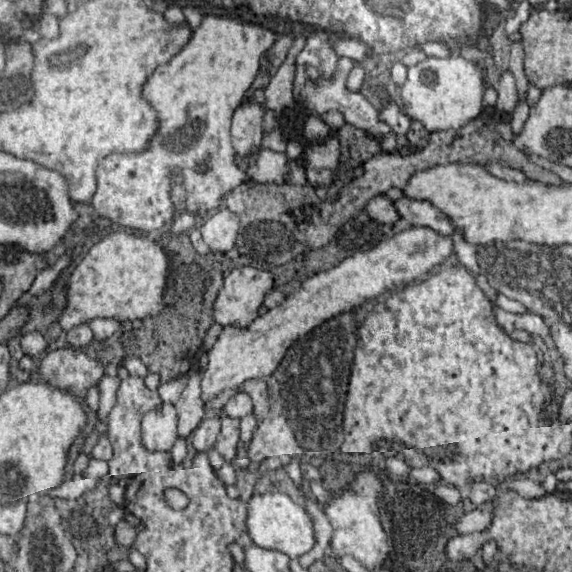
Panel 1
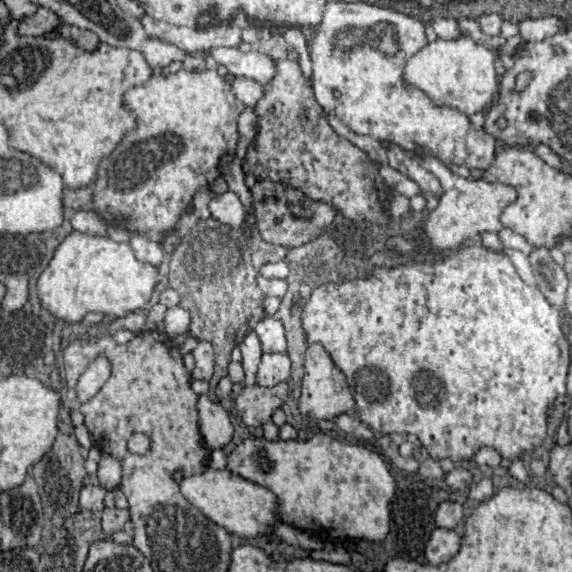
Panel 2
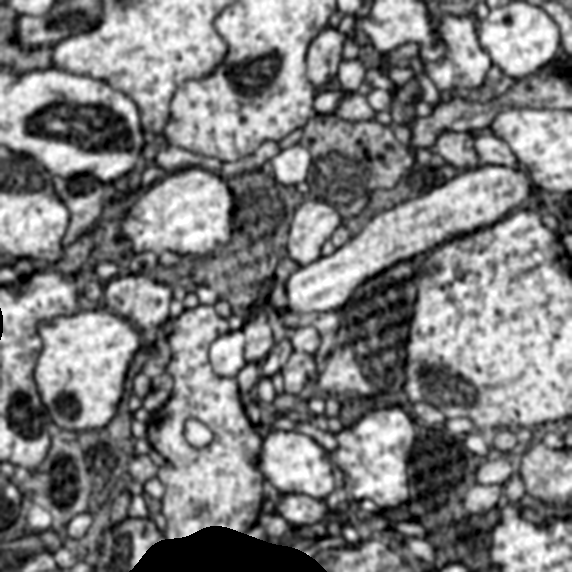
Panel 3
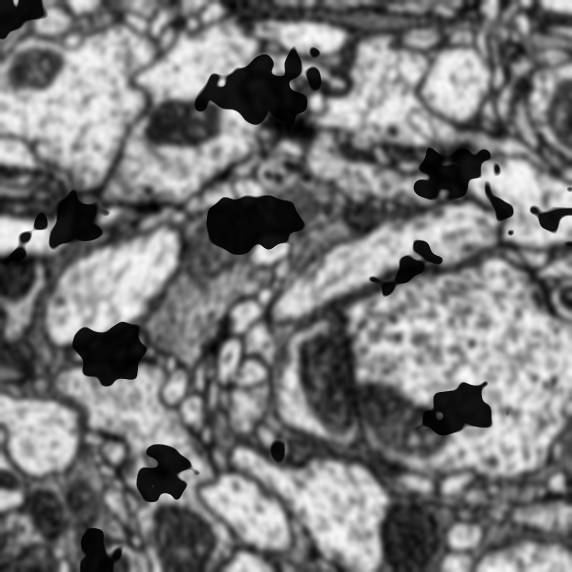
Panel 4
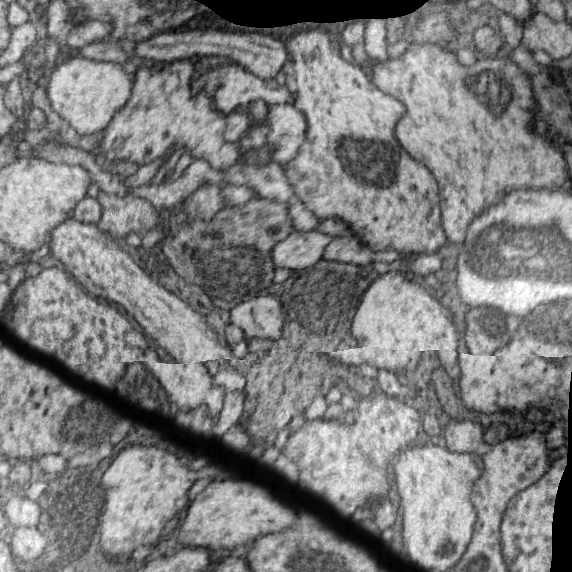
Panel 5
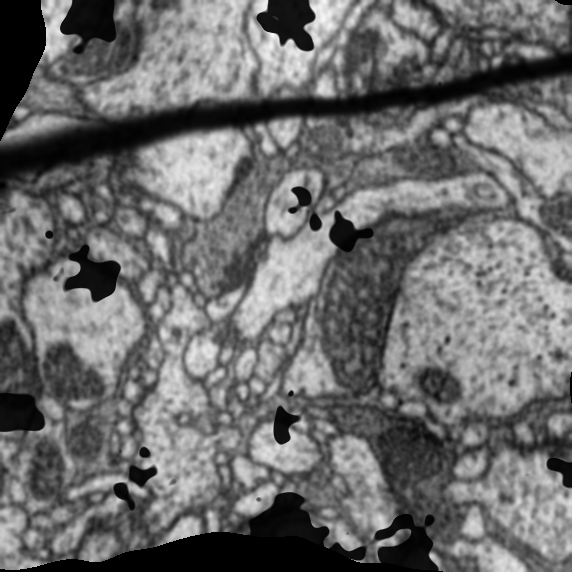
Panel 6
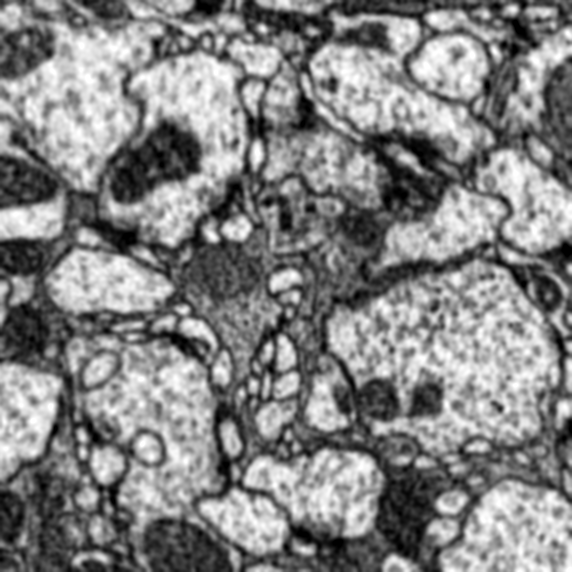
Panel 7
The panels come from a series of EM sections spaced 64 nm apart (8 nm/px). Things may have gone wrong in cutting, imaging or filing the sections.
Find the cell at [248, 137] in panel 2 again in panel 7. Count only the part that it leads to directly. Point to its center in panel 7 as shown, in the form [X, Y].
[248, 203]

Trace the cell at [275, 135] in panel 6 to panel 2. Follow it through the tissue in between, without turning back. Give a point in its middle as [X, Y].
[227, 208]

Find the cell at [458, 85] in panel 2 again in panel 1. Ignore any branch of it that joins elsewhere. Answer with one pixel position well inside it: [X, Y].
[442, 94]

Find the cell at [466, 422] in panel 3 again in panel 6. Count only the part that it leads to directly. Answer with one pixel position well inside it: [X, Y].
[408, 410]

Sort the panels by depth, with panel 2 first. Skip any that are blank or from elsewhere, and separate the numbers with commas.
2, 7, 4, 5, 3, 1, 6

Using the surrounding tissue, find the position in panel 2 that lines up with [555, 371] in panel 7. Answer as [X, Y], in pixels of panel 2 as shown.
[560, 380]

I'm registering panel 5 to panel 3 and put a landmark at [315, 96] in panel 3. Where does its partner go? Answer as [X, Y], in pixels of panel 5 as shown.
[283, 176]

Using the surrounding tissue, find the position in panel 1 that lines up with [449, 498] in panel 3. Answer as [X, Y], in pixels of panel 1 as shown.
[426, 550]

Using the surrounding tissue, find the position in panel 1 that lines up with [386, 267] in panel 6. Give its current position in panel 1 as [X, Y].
[346, 345]

